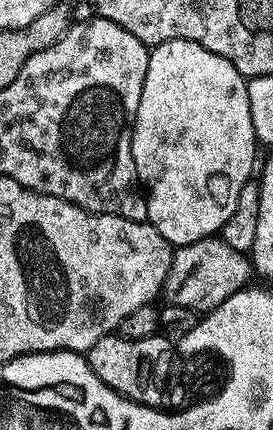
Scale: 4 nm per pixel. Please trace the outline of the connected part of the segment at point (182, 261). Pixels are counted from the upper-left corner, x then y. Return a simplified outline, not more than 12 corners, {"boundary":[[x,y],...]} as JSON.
{"boundary":[[221,236],[174,249],[164,297],[205,315],[251,284]]}

